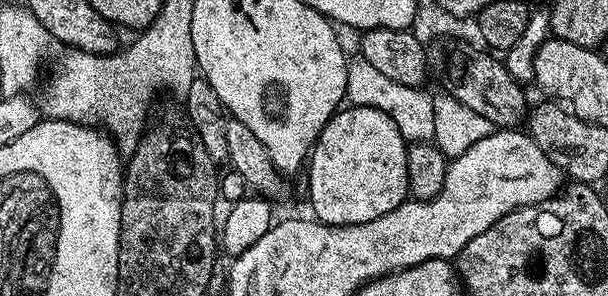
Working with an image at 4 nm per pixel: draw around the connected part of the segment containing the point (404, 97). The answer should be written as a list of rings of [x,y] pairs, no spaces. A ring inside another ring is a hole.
[[[360,55],[348,60],[348,81],[345,90],[346,100],[356,107],[377,108],[387,112],[400,130],[407,143],[432,142],[435,138],[433,95],[420,88],[401,85],[391,81],[382,72]]]

